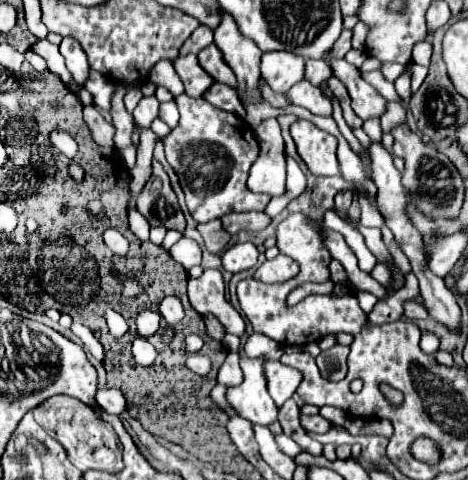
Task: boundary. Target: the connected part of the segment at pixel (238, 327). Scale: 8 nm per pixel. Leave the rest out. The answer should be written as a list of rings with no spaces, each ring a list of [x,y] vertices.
[[[205,269],[200,277],[189,278],[188,297],[200,315],[214,315],[224,325],[226,333],[244,335],[244,319],[226,299],[222,273],[218,269]]]

